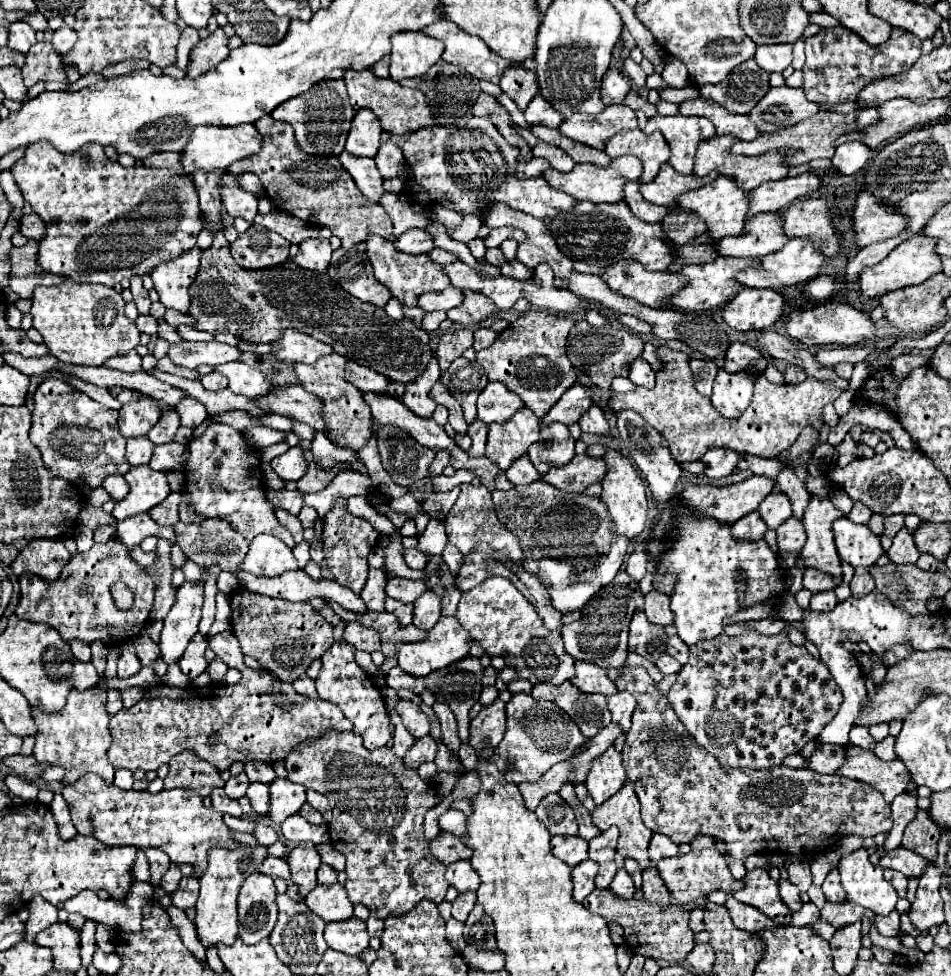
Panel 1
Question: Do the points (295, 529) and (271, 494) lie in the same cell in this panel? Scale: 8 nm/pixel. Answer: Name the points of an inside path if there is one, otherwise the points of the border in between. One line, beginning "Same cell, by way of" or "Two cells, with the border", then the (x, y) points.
Two cells, with the border (275, 508), (283, 509), (284, 511), (287, 511), (289, 514), (297, 516)

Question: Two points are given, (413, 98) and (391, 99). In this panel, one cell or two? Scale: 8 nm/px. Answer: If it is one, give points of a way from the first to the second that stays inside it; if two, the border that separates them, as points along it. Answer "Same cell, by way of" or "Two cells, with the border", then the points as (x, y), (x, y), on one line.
Same cell, by way of (402, 100)

